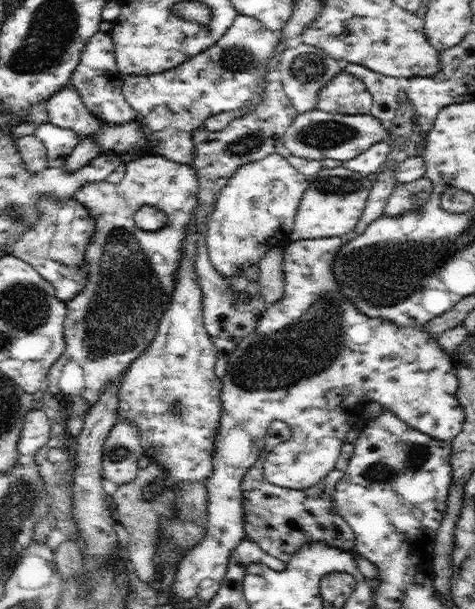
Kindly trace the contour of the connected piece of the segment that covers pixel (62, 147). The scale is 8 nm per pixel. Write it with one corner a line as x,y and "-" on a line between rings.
51,123
38,126
34,135
44,143
48,164
52,168
62,167
79,143
79,138
74,132

